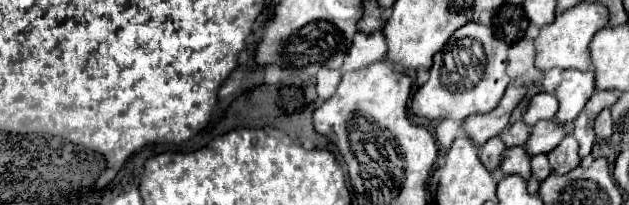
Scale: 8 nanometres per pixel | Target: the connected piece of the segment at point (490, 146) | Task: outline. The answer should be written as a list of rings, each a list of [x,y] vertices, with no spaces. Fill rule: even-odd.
[[[496,136],[496,138],[490,138],[482,148],[480,148],[480,160],[484,162],[484,166],[494,172],[498,168],[498,162],[500,162],[500,154],[506,146],[502,144],[502,140]]]

